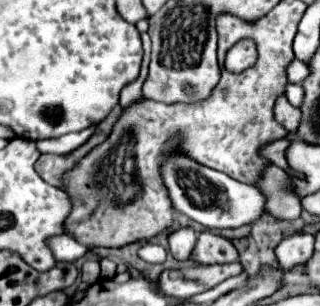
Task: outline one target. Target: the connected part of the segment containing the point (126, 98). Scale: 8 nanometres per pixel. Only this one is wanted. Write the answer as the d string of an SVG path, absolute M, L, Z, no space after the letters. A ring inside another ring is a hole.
M142 34L142 40L144 40L144 56L142 59L140 76L138 76L136 82L128 84L128 86L122 90L122 94L120 94L120 106L122 106L122 108L132 106L134 102L140 102L140 100L144 98L144 96L142 96L142 84L144 84L144 80L146 80L148 75L152 44L150 44L150 36L148 36L148 34Z

